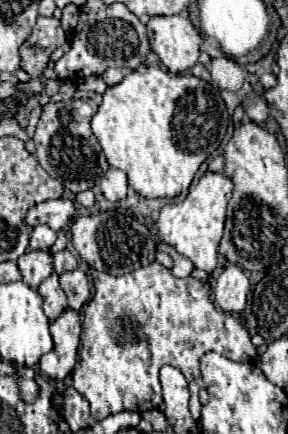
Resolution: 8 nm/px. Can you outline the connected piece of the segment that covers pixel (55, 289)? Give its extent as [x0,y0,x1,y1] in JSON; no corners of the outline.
[39,272,69,322]

